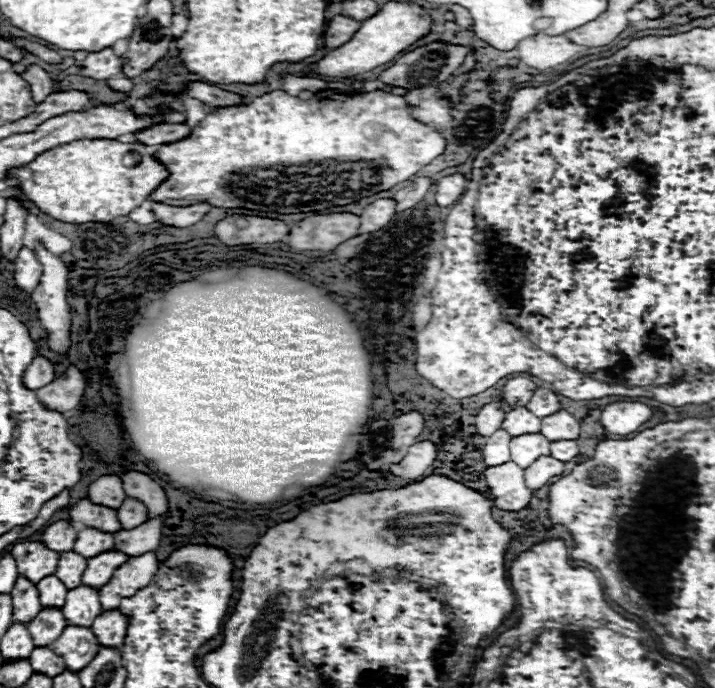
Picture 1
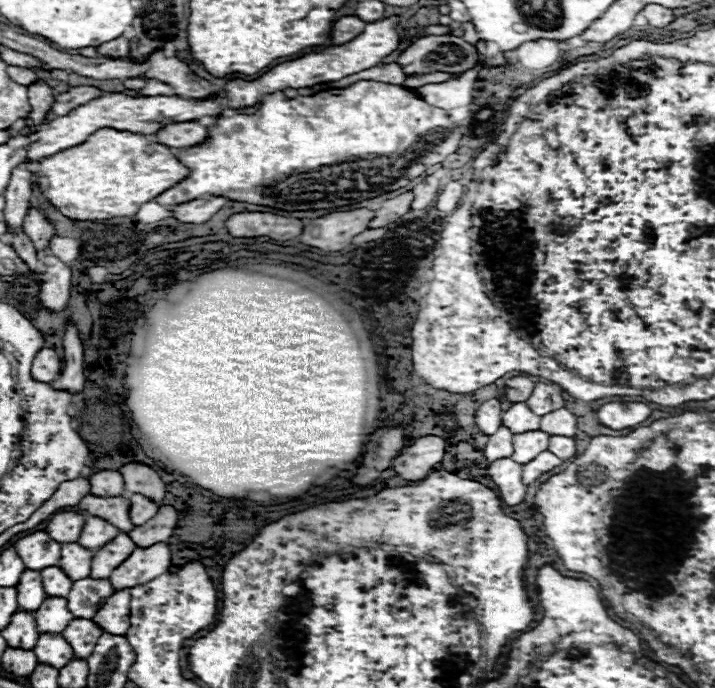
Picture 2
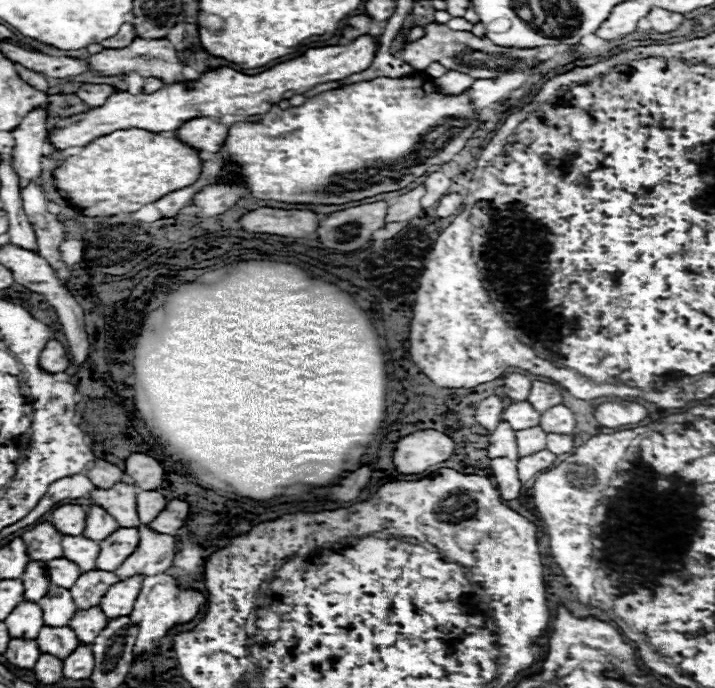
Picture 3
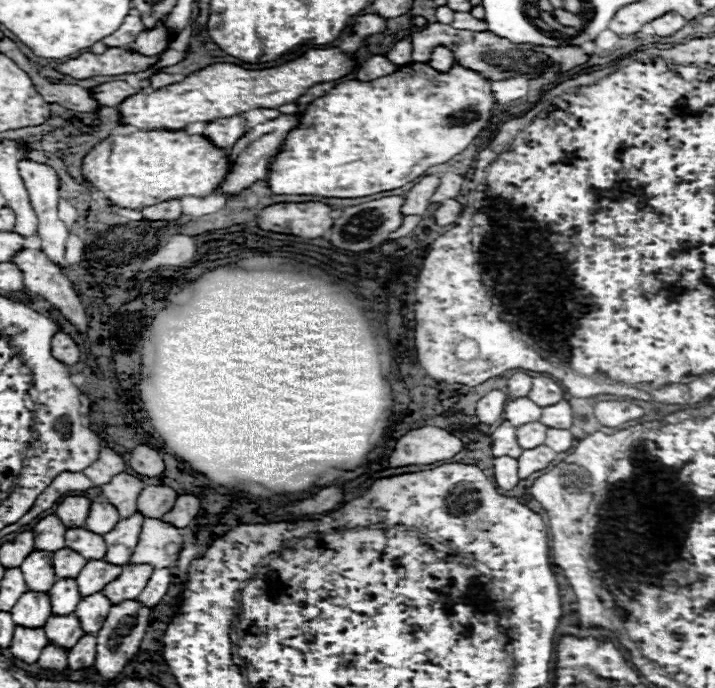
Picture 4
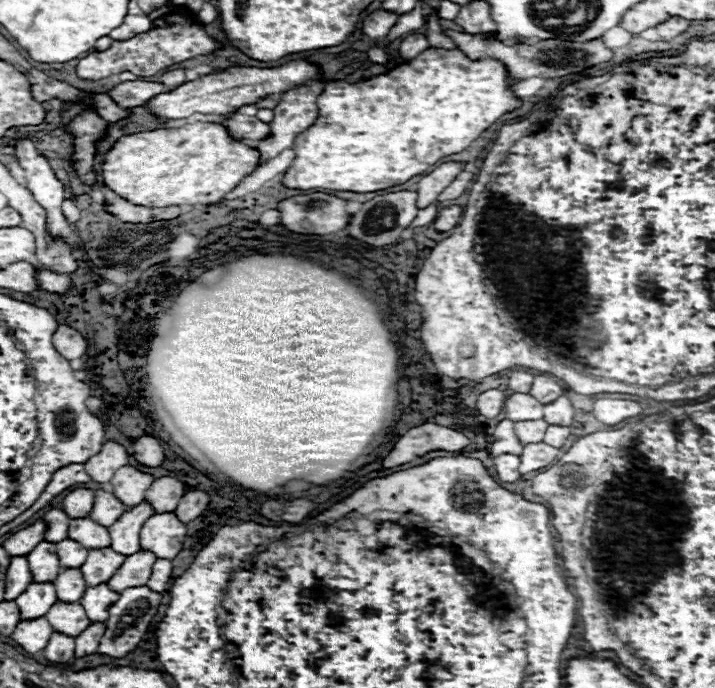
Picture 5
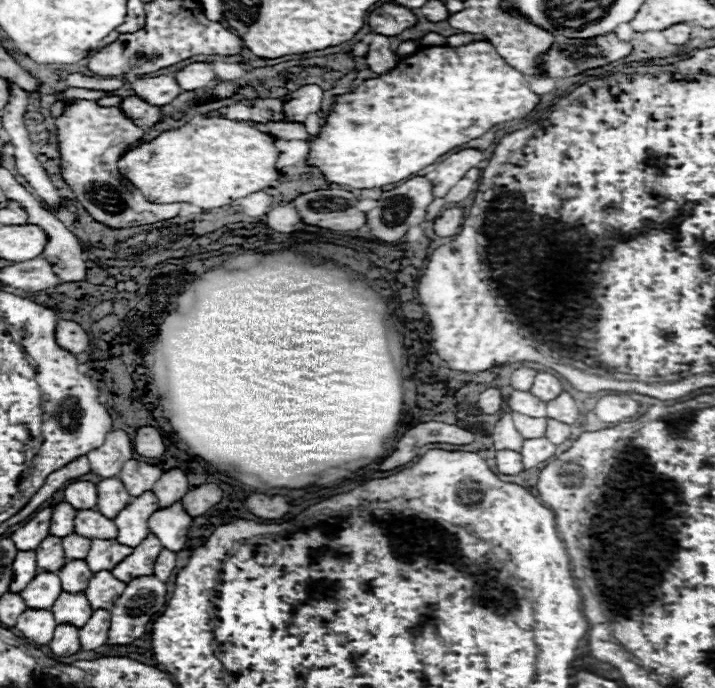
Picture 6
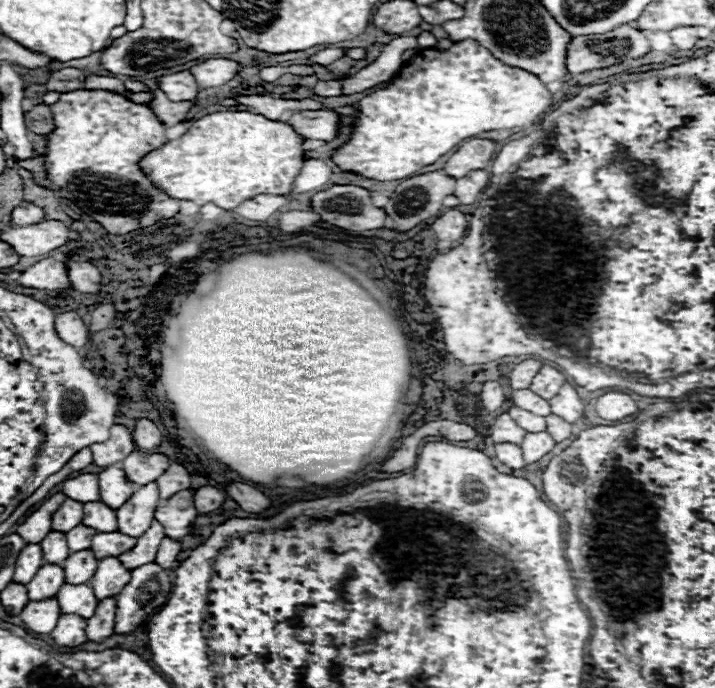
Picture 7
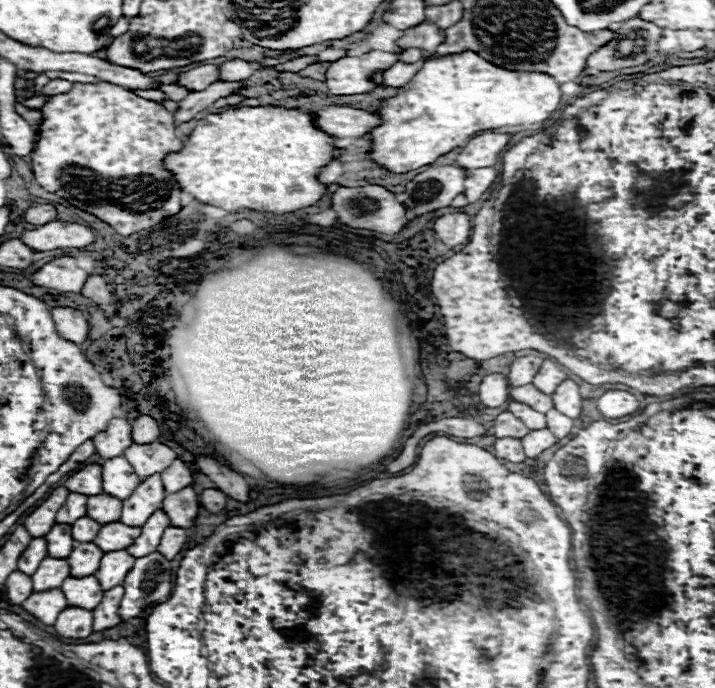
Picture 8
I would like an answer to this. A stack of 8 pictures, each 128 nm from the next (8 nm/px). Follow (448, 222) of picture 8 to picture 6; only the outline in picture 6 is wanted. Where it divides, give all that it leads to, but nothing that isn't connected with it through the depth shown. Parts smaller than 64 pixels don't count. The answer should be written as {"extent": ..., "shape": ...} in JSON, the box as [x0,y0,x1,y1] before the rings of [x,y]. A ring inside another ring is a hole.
{"extent":[434,208,464,238],"shape":[[[448,208],[434,220],[434,232],[442,238],[456,236],[464,222],[464,214],[460,208]]]}

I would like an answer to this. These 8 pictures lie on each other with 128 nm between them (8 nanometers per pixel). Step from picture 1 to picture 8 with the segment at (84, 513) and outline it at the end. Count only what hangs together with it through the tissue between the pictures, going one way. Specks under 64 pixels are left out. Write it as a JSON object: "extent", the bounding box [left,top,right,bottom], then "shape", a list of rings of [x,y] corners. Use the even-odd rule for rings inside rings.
{"extent":[124,442,176,480],"shape":[[[152,442],[146,446],[132,444],[124,452],[124,458],[130,462],[136,476],[140,476],[140,480],[146,480],[152,474],[166,470],[176,460],[176,452],[160,442]]]}

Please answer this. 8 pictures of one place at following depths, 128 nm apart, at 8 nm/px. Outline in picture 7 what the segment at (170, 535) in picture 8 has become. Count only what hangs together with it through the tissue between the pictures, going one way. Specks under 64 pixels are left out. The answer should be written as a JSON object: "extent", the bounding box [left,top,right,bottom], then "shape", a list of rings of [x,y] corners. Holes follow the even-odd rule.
{"extent":[156,538,180,570],"shape":[[[164,538],[160,548],[158,548],[158,556],[156,556],[156,564],[164,566],[164,570],[170,570],[172,564],[176,562],[176,556],[180,554],[180,542],[174,542],[170,538]]]}

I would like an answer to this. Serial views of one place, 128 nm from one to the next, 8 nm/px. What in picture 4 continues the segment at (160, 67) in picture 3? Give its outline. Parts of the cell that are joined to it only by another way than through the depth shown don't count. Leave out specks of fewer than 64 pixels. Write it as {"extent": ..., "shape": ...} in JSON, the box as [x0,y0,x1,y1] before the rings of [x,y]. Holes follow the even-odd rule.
{"extent":[132,26,170,56],"shape":[[[158,26],[158,28],[152,28],[152,30],[144,30],[132,46],[132,50],[140,52],[140,54],[148,54],[148,56],[156,56],[156,54],[162,54],[166,50],[170,42],[170,34],[166,30],[166,26]]]}

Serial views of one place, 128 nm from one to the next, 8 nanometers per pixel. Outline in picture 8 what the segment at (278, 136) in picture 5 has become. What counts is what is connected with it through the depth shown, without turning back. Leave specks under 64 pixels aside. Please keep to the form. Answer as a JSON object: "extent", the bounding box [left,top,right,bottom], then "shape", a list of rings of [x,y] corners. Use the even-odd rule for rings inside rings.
{"extent":[328,50,422,96],"shape":[[[372,50],[362,56],[346,56],[332,64],[336,64],[336,78],[328,78],[328,90],[336,96],[352,96],[364,94],[376,88],[370,82],[370,74],[376,70],[388,70],[396,60],[402,62],[418,62],[422,58],[422,50],[404,50],[402,54],[390,54],[382,50]]]}

